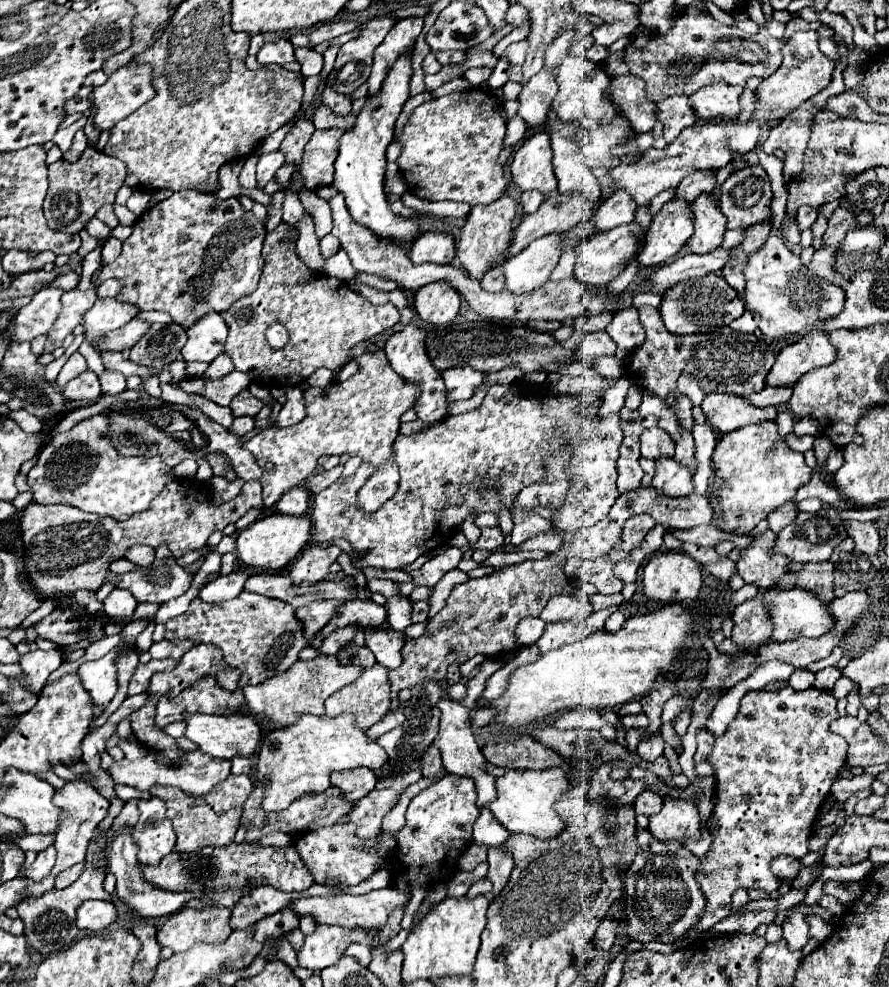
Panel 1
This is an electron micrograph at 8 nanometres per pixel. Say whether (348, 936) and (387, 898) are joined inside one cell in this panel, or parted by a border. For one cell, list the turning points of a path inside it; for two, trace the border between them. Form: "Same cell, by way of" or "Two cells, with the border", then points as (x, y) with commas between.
Two cells, with the border (317, 926), (337, 925), (345, 928), (378, 930), (384, 927), (390, 913), (397, 906), (406, 904)

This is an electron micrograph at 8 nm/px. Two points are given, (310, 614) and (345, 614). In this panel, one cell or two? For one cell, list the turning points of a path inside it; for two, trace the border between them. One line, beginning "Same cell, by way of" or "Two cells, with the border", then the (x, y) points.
Two cells, with the border (321, 632), (321, 630), (333, 619), (333, 614), (336, 614), (337, 606), (340, 606), (341, 602)

